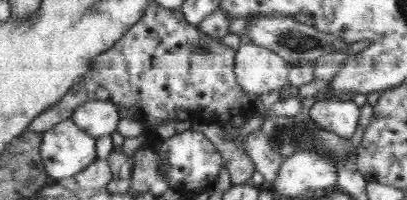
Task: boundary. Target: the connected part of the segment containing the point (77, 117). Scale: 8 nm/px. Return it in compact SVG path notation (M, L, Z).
M89 100L73 110L70 118L79 128L94 136L109 136L121 120L116 104L105 100Z

